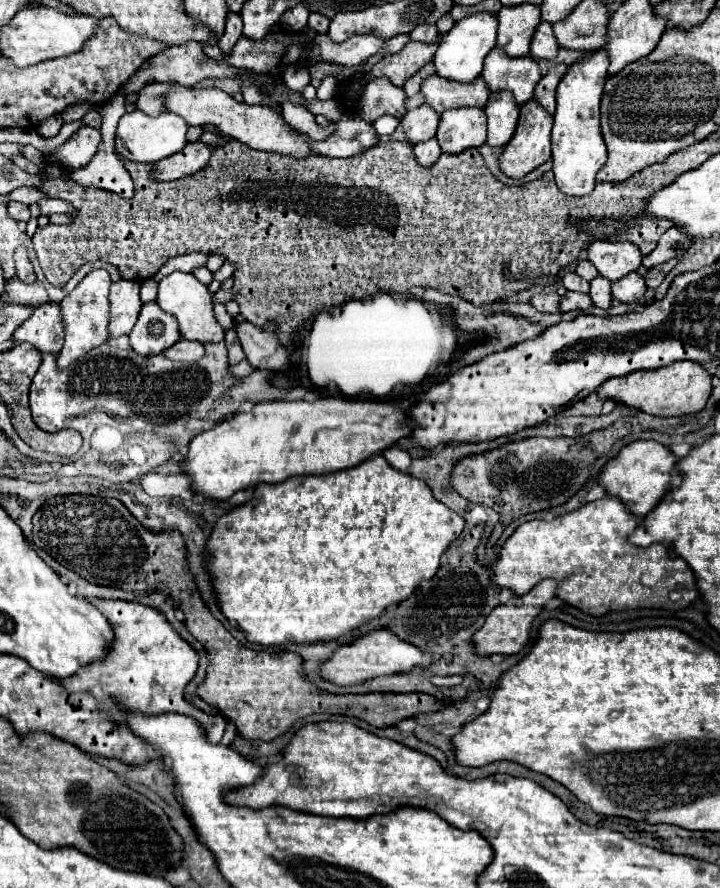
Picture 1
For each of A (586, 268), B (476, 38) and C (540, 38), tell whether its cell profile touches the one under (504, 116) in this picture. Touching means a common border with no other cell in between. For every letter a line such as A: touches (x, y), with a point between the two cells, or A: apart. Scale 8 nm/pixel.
A: apart
B: apart
C: apart

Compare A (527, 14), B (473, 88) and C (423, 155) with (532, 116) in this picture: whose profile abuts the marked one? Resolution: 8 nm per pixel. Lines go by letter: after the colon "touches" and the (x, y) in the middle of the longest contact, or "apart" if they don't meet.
A: apart
B: apart
C: apart

